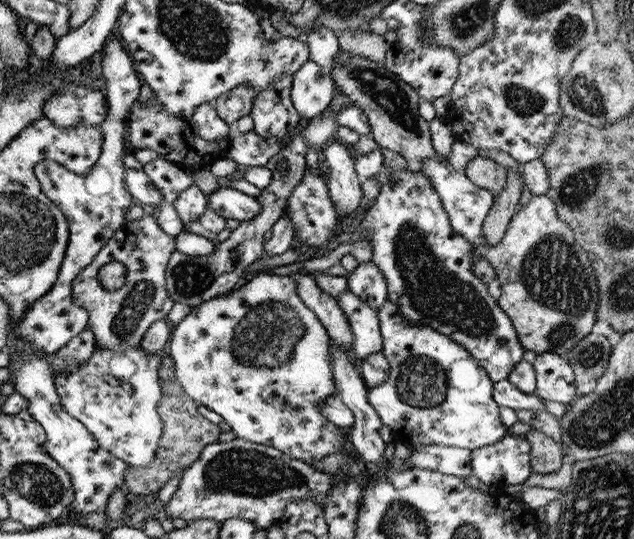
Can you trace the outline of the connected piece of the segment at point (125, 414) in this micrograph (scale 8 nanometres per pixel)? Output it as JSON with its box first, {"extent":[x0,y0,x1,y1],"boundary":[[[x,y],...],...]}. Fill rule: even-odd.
{"extent":[55,346,165,468],"boundary":[[[96,346],[92,357],[82,364],[70,364],[61,372],[55,372],[56,391],[64,408],[88,427],[101,448],[134,468],[148,467],[156,458],[160,439],[163,438],[164,423],[159,413],[159,402],[163,398],[159,368],[165,352],[145,352],[143,347],[125,348],[120,352],[113,348]]]}

